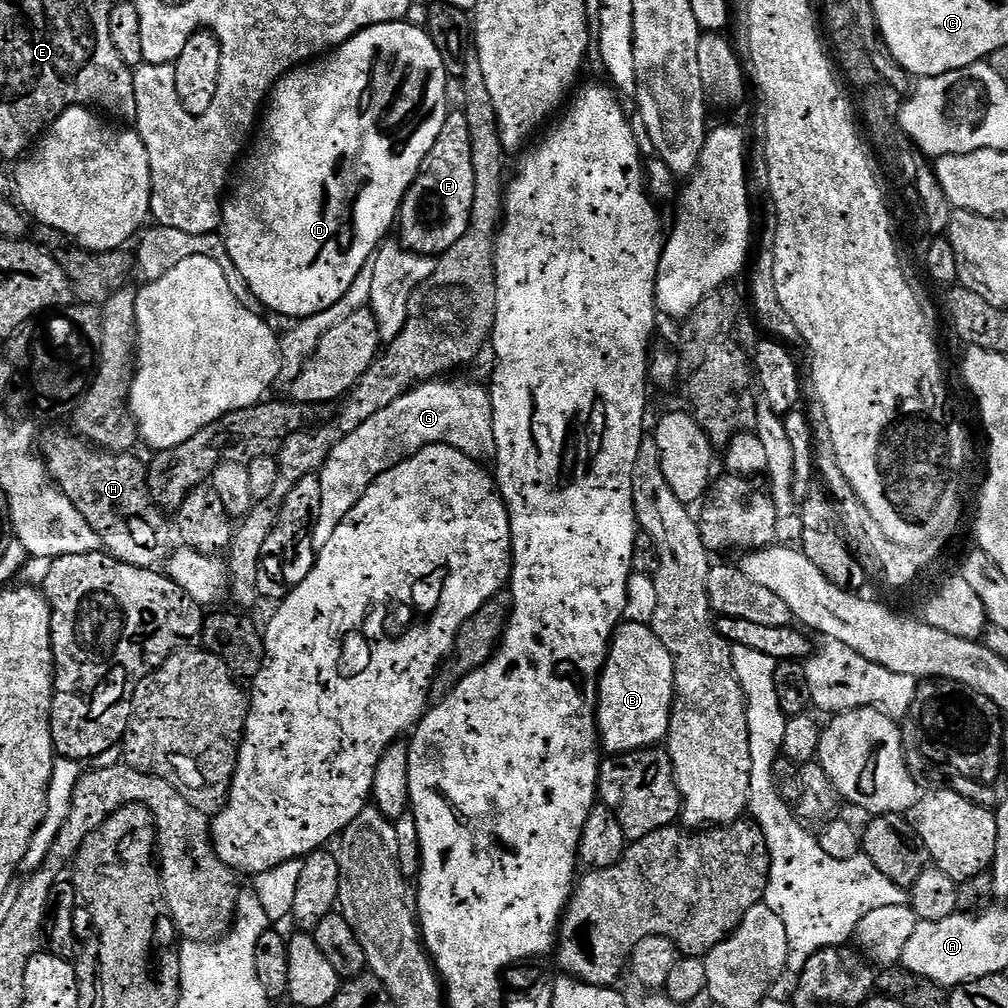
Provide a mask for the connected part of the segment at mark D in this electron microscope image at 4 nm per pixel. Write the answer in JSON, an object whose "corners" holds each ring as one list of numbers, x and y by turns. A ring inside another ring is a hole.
{"corners":[[397,22,370,26,357,36,351,36,339,48,307,64,302,64,298,68,290,69,272,89,270,99,266,104,266,111,259,121,258,131,247,149,246,155,239,161,238,171,230,184,230,191,223,197,224,248,228,251,228,256,232,259,237,274,244,279,245,286,256,295,257,302,265,304,270,311,277,312,280,316,303,318,319,312,327,313,340,301,342,294,346,294,346,290,350,290,354,278,358,278,362,269,369,267,372,257,376,254,376,249,391,233,388,231,391,228,393,231,398,220,400,204,404,201,410,185,420,175,421,164,429,154,431,147,434,146,434,142,437,141,442,125,448,117,450,74,445,70,442,54,438,54,438,46,434,46,434,42,421,25,419,28,416,24,408,23]]}

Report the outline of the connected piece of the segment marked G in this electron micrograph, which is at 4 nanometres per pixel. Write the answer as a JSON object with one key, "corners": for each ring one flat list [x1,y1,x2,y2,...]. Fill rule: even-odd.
{"corners":[[425,382,416,385,415,388,398,397,386,410,378,410,374,418,366,418,358,430,354,430,326,458,324,467,320,469,320,485,322,486,322,498,320,509,316,515,316,525,312,531,312,544,320,549,330,542,334,530,350,514,350,510,364,497,366,490,377,478,388,472,394,466,398,466,403,460,409,460,414,454,418,454,426,446,431,444,445,444,456,448,462,454,466,454,473,461,484,462,484,459,495,457,496,443,494,442,494,426,492,425,492,397,487,387,479,388,476,384,440,384,444,382]]}

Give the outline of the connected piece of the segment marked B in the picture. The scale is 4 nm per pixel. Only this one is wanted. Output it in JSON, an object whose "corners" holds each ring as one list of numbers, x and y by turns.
{"corners":[[621,623,608,645,608,657,600,671,596,702,596,731,601,749,608,754,643,752,667,737,672,701,676,698,676,675,670,650,647,623]]}

